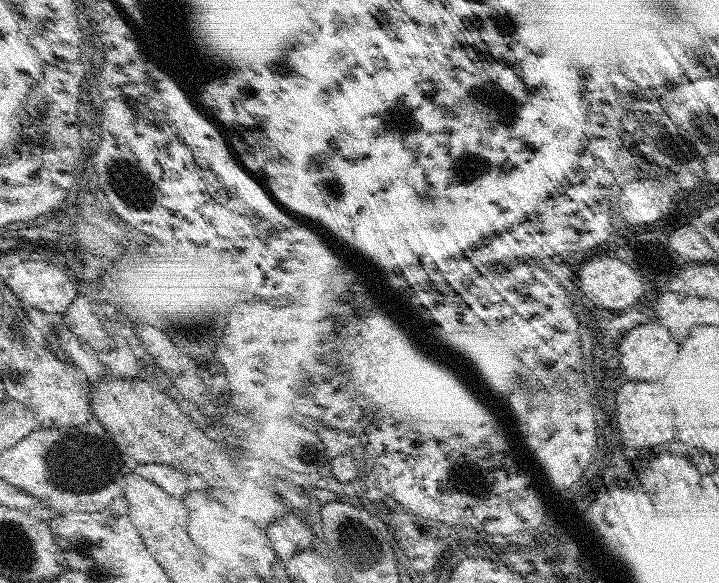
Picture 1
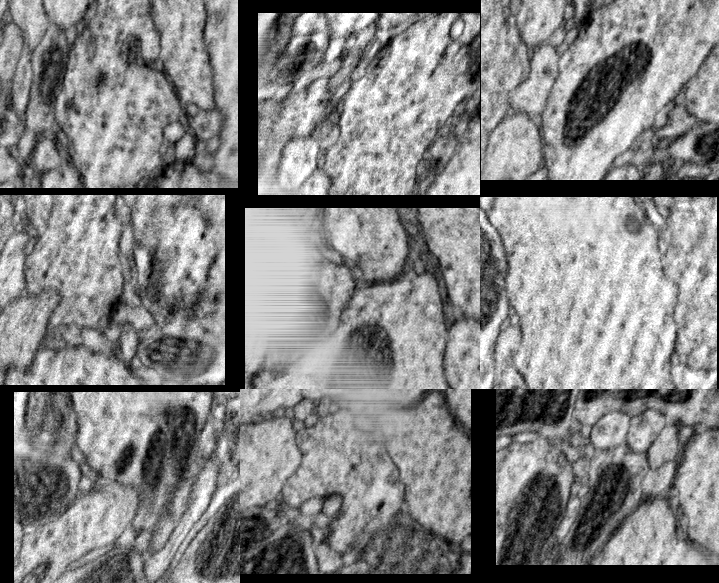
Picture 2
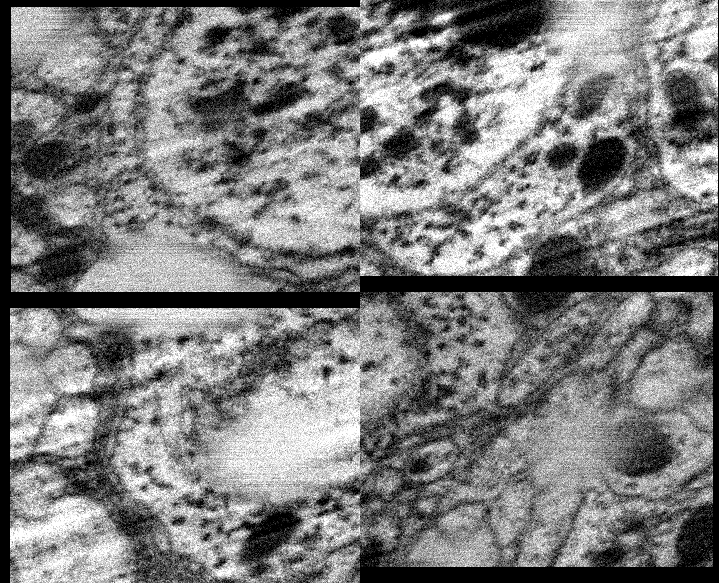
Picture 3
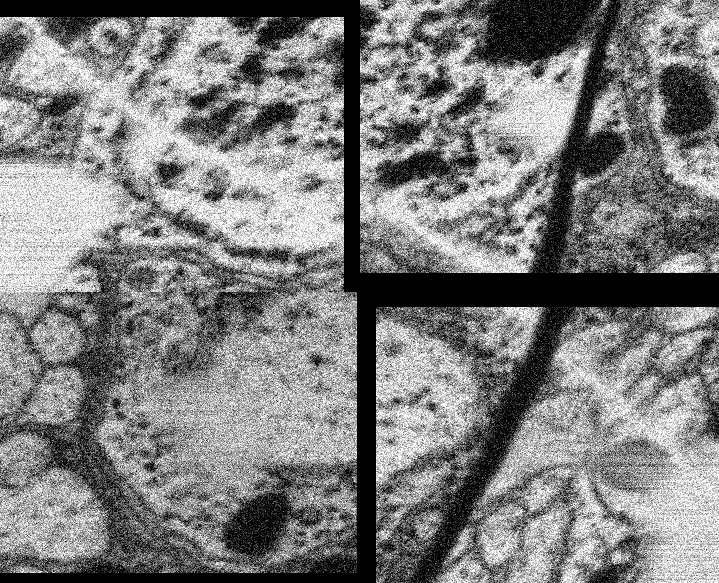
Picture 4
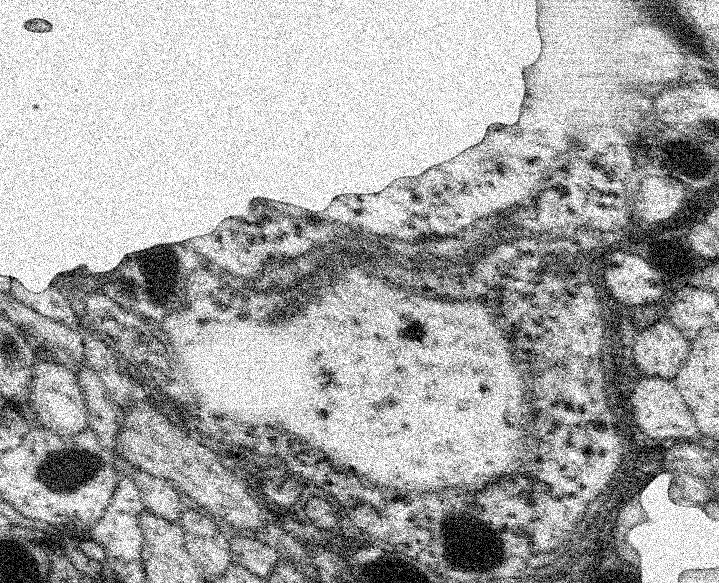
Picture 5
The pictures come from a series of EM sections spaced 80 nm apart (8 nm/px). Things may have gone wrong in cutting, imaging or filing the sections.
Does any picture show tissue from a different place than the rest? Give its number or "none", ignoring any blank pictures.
2

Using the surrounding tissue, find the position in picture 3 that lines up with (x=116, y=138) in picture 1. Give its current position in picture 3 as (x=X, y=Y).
(x=610, y=123)

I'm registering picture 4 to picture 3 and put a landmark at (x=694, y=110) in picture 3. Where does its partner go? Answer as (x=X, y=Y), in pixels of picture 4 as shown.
(x=694, y=109)

